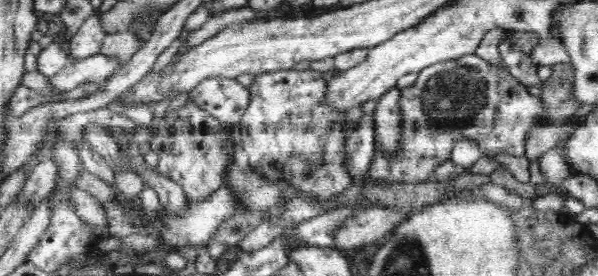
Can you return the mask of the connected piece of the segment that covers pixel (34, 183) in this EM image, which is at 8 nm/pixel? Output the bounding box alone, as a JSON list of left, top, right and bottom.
[20,156,58,207]

